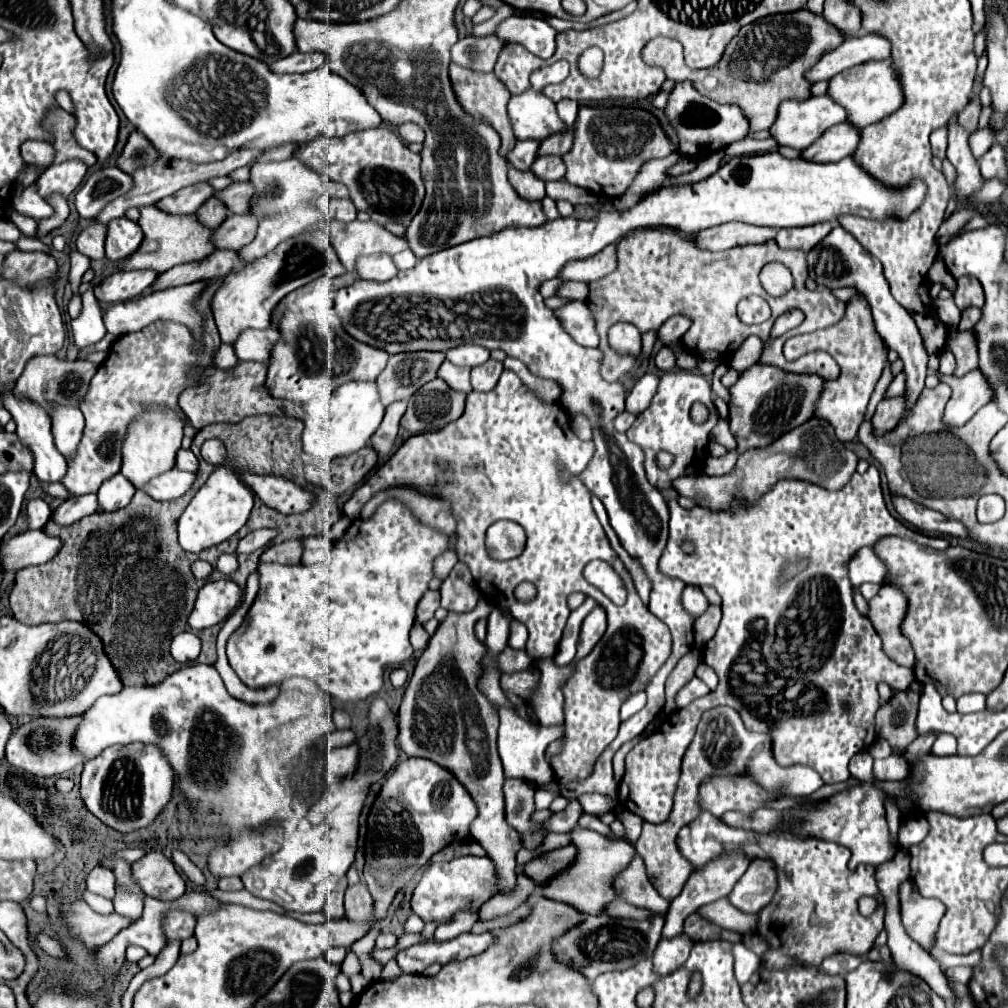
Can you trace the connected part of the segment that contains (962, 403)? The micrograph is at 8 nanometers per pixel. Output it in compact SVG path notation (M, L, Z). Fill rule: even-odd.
M973 370L967 376L943 375L937 372L941 382L947 382L953 390L951 400L947 402L943 422L949 426L963 426L981 406L989 404L995 398L995 390L987 384L987 378L983 372Z

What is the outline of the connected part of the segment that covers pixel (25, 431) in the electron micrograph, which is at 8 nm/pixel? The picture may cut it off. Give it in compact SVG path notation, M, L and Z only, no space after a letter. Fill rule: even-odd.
M5 392L1 394L1 400L5 404L5 408L11 412L13 420L17 422L17 436L21 438L21 442L25 446L29 446L35 454L35 468L33 472L37 470L37 478L41 482L47 482L47 484L57 484L63 480L63 476L67 474L67 462L65 458L59 454L59 450L55 448L53 444L53 434L51 434L51 420L49 416L45 414L45 410L39 406L39 404L33 404L29 400L21 400L17 398L13 392Z

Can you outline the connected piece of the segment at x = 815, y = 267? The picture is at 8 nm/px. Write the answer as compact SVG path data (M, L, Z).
M841 226L833 228L829 232L829 236L825 236L817 248L813 248L807 254L807 264L809 264L809 276L821 286L821 288L843 288L843 286L853 286L857 288L869 302L871 306L871 314L875 320L875 328L879 332L879 336L885 340L885 344L895 350L899 354L899 358L905 362L905 374L907 374L907 412L903 414L903 418L909 414L909 410L913 408L913 404L917 402L917 396L923 390L923 382L927 376L927 352L923 348L923 338L919 336L919 328L913 320L913 316L901 308L901 304L897 304L889 292L889 284L883 276L883 266L877 262L873 262L871 254Z

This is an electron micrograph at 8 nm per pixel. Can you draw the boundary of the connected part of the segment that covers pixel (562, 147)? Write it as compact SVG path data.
M567 128L563 132L557 132L557 134L551 134L543 140L543 144L539 146L539 156L543 154L553 154L553 156L563 156L571 150L571 142L575 140L575 130L573 128Z

